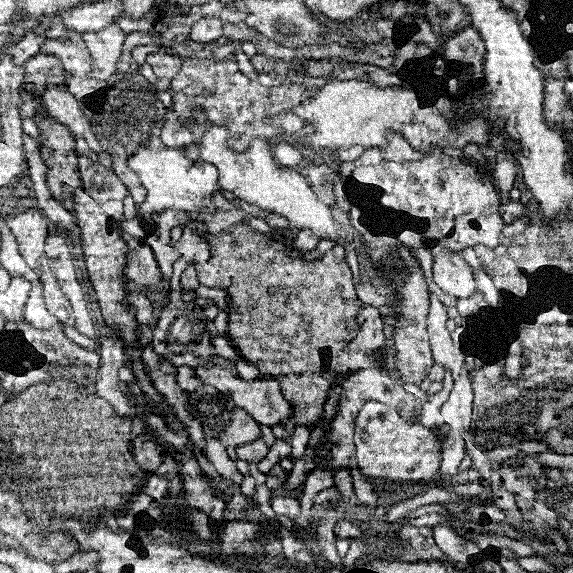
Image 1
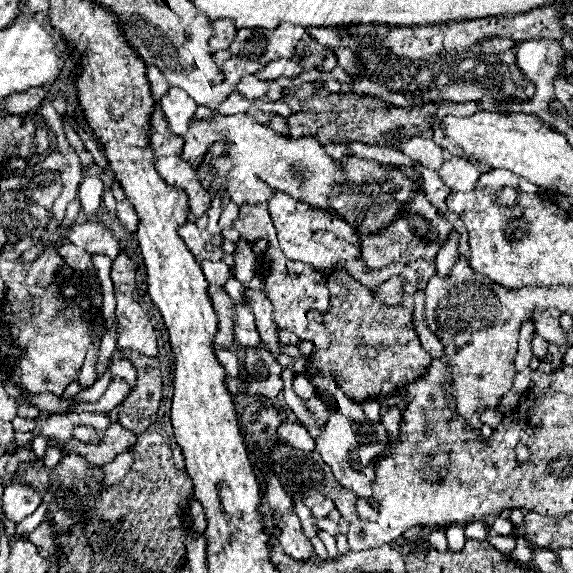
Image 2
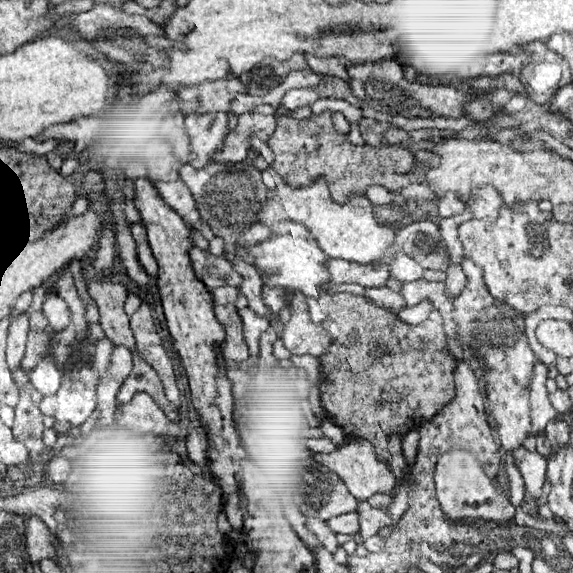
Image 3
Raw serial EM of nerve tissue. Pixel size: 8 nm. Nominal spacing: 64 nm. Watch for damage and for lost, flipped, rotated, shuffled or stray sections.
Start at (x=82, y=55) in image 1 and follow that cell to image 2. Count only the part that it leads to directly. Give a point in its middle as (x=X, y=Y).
(x=157, y=82)

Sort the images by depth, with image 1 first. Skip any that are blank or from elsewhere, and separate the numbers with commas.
1, 3, 2

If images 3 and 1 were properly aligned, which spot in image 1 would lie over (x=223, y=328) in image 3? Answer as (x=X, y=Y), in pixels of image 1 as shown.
(x=136, y=258)

